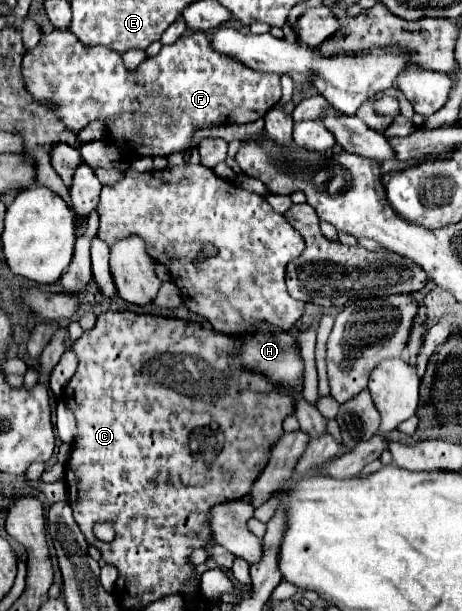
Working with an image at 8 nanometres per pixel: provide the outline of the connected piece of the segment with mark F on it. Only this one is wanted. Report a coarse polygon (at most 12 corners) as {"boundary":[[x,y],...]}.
{"boundary":[[70,30],[22,58],[28,94],[124,158],[262,118],[280,76],[180,36],[128,70]]}

